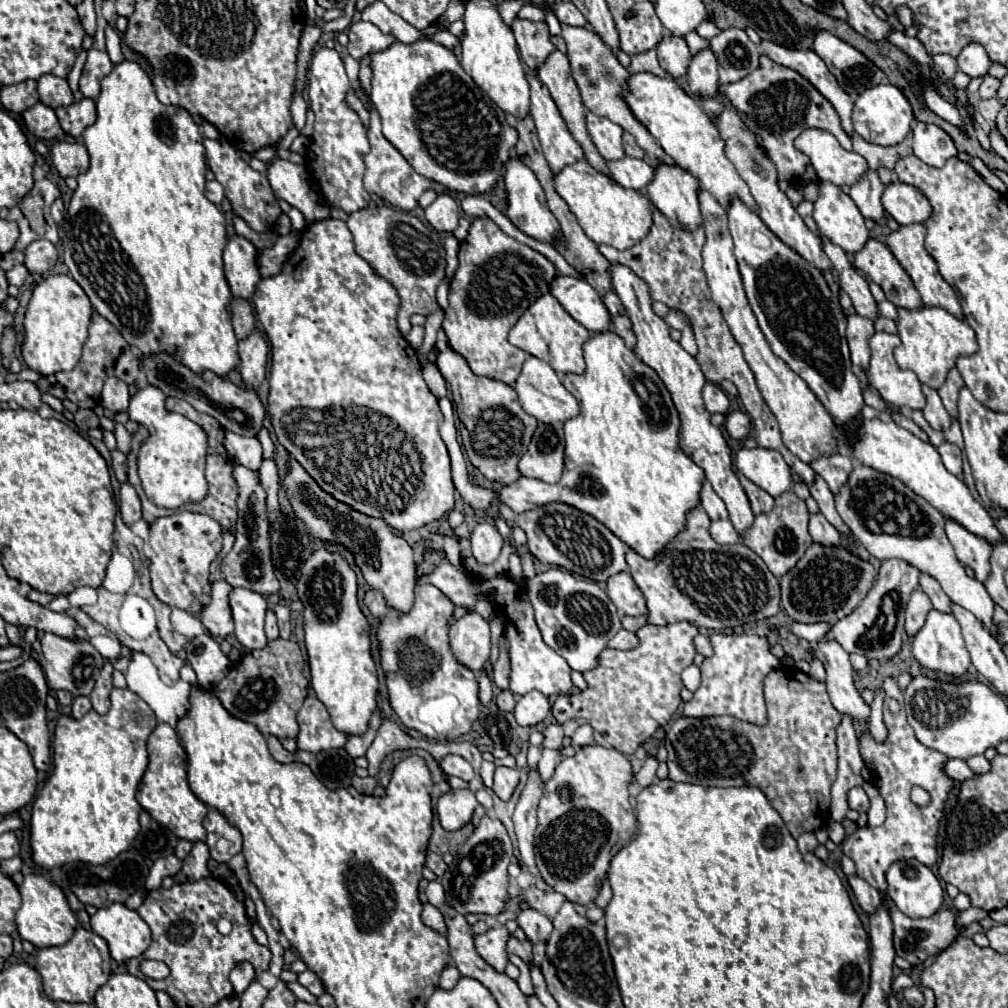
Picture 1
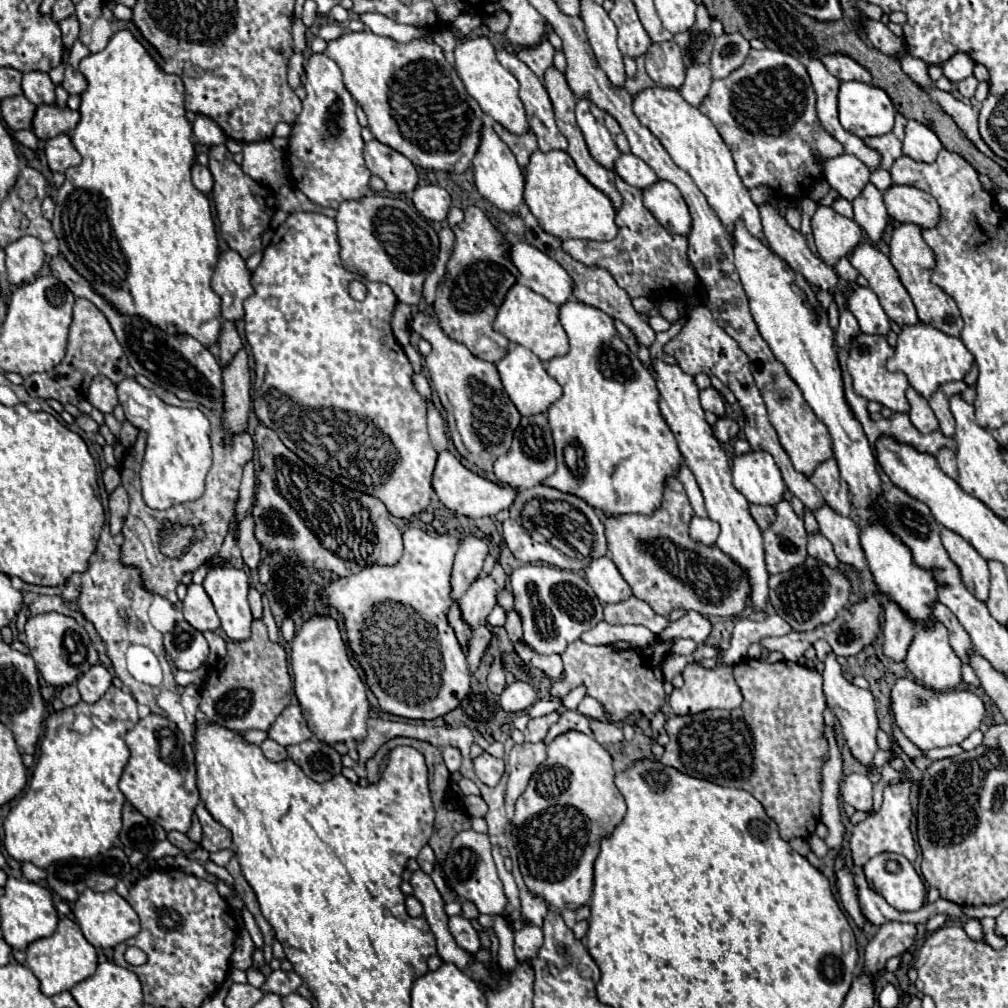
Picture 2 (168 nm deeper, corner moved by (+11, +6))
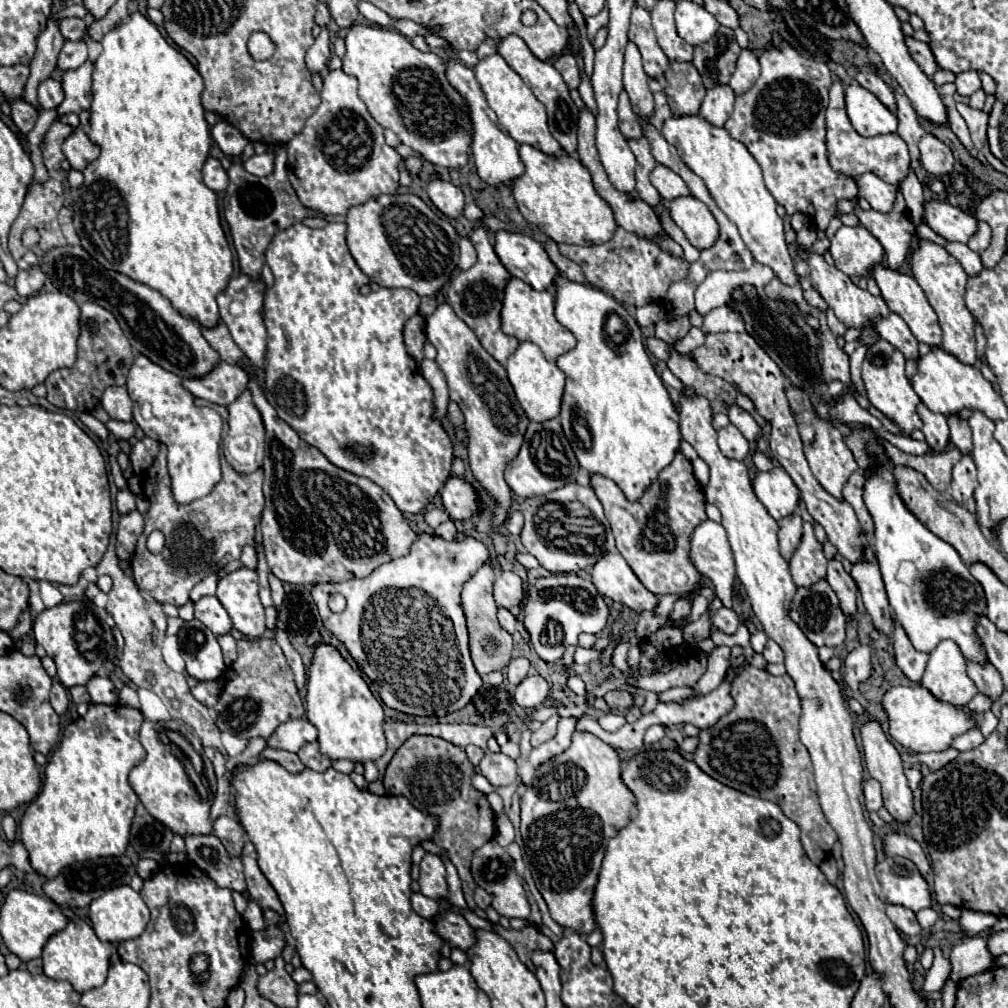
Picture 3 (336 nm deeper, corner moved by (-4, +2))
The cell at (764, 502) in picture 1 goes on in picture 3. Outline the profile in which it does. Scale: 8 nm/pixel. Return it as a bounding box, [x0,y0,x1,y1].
[780,515,802,561]

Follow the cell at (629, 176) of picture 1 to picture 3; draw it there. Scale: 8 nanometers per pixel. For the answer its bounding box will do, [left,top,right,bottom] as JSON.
[650,165,690,201]

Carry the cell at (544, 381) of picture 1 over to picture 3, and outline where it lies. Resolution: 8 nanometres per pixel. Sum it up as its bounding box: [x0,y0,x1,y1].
[506,341,566,423]

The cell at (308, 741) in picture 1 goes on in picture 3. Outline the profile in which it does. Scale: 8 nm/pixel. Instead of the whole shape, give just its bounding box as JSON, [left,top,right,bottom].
[266,719,316,753]

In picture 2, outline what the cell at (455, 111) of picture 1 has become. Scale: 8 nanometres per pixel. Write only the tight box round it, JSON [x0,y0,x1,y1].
[329,33,485,173]

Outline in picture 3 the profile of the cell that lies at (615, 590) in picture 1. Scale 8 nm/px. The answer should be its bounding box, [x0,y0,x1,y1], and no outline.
[590,553,660,613]

